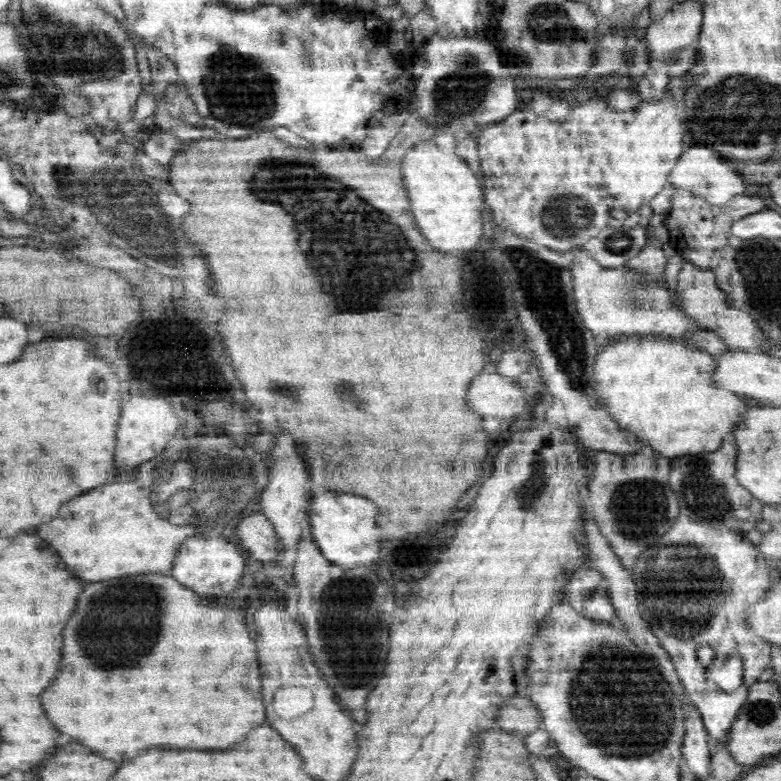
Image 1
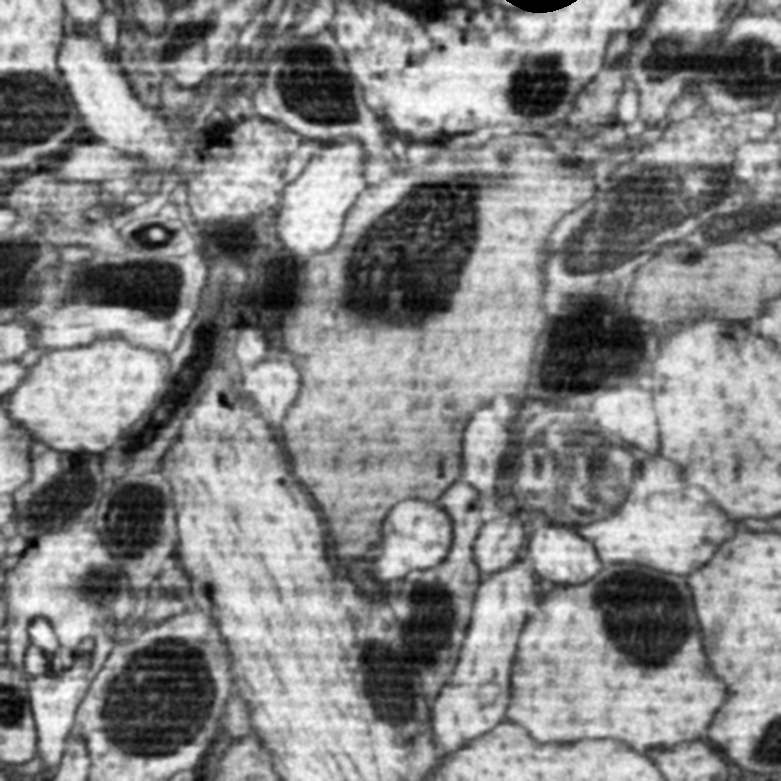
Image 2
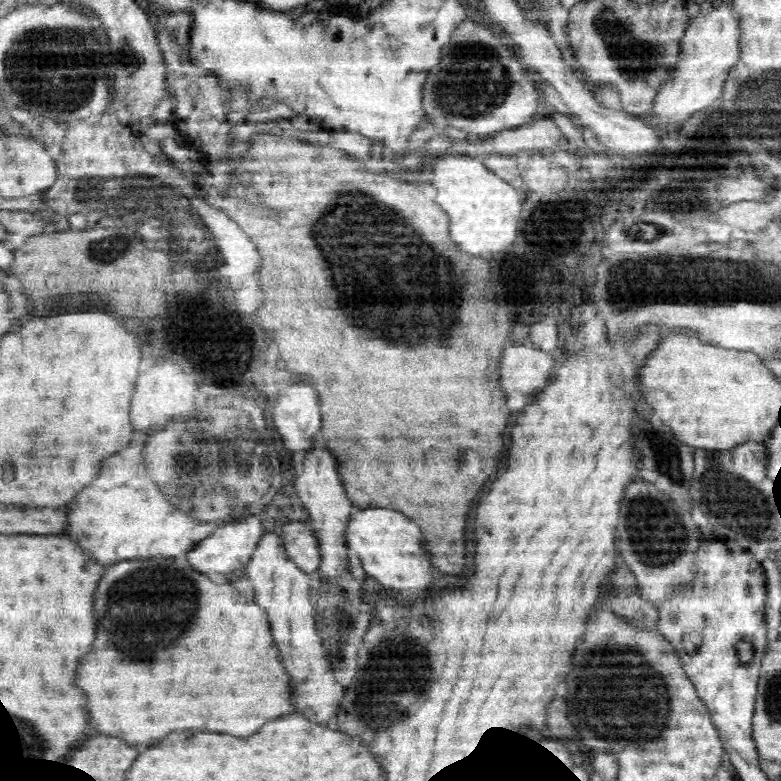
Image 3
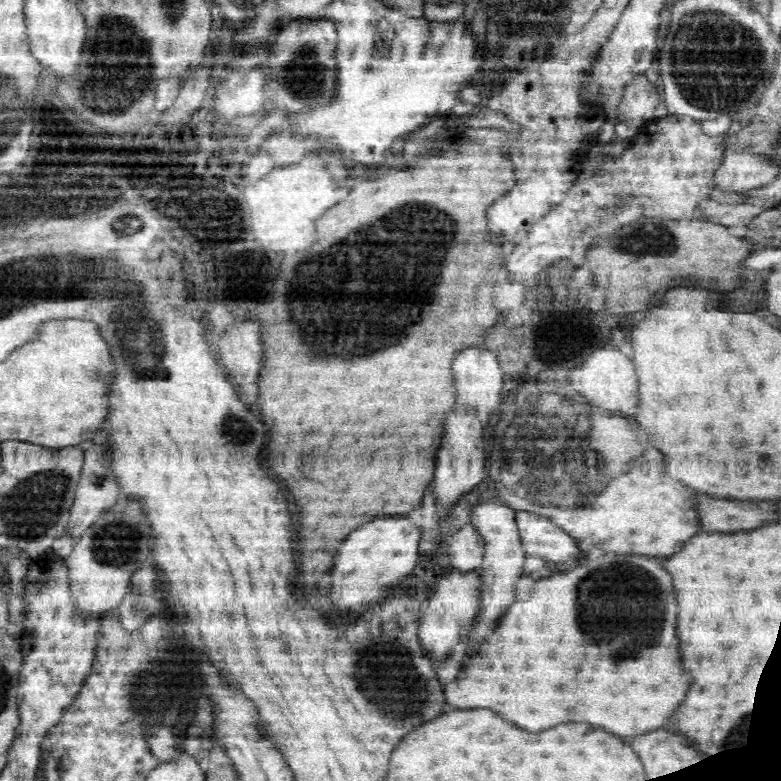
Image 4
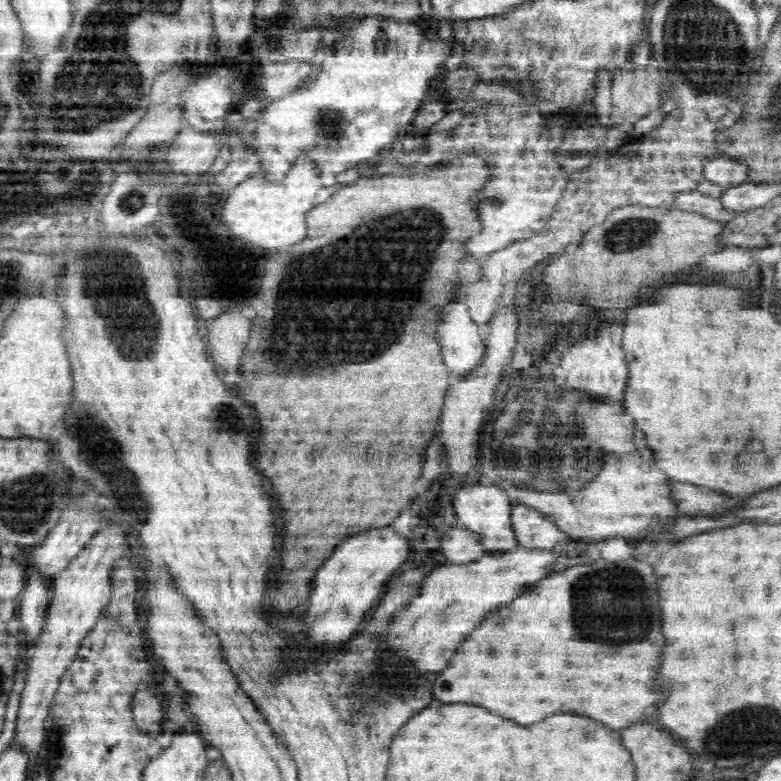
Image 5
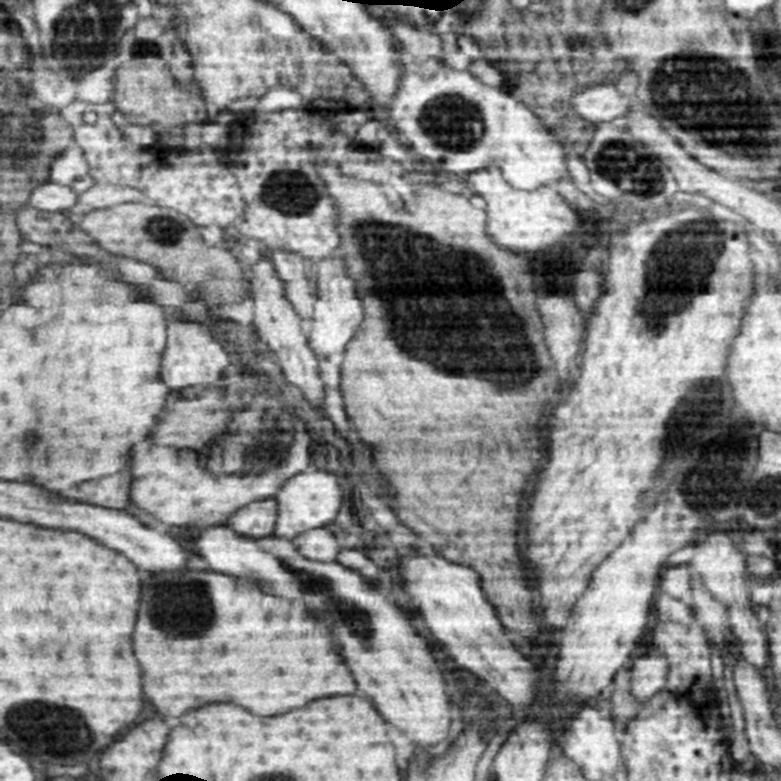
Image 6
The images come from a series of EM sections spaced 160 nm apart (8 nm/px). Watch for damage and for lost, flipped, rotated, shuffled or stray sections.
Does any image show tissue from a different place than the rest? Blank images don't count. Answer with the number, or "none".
none

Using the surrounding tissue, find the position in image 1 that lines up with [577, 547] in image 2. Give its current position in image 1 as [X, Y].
[203, 547]

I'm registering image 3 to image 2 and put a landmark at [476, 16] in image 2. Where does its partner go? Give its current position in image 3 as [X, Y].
[304, 16]

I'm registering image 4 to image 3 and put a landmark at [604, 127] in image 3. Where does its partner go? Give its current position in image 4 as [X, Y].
[176, 127]

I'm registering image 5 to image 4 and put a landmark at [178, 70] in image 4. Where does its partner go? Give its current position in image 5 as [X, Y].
[178, 70]

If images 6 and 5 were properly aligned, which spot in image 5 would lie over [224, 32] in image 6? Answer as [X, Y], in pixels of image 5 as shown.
[556, 32]

